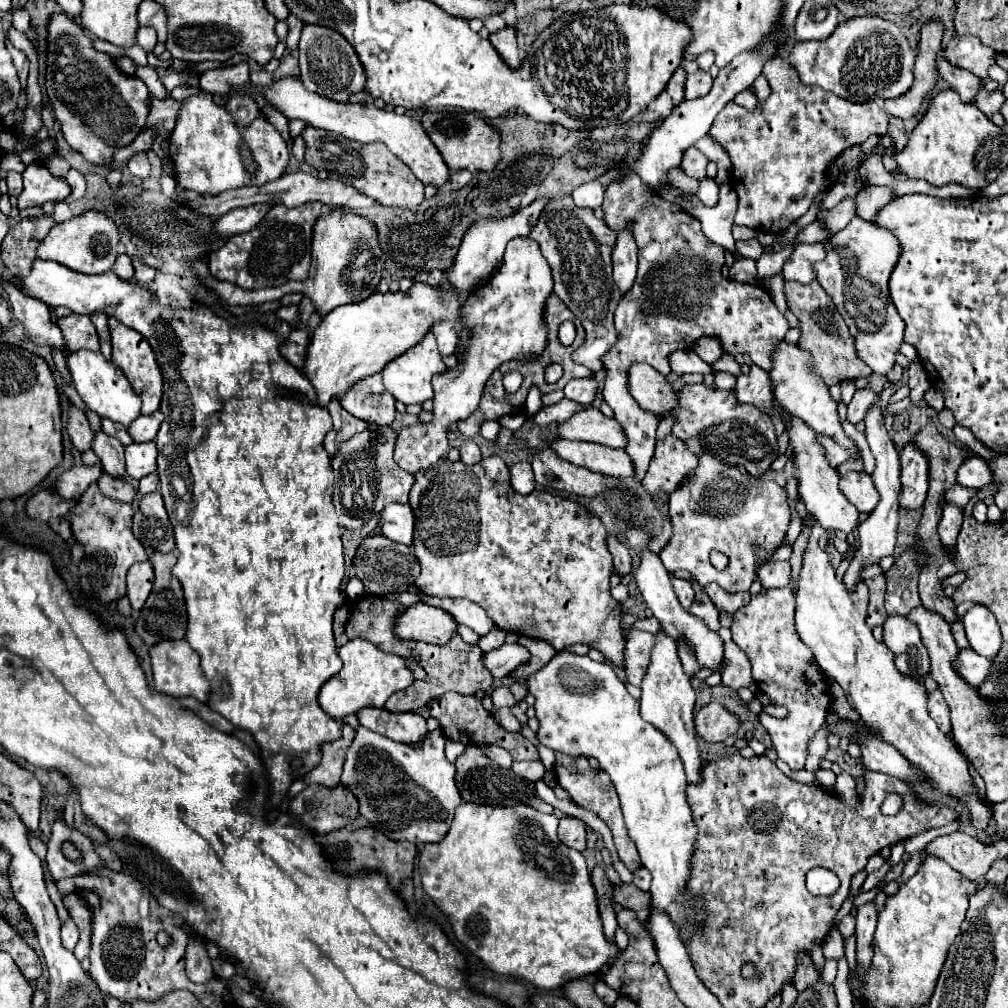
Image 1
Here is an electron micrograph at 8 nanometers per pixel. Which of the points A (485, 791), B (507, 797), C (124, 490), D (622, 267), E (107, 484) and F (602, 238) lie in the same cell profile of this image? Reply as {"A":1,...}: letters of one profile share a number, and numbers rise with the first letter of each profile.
{"A":1,"B":1,"C":2,"D":3,"E":2,"F":4}

